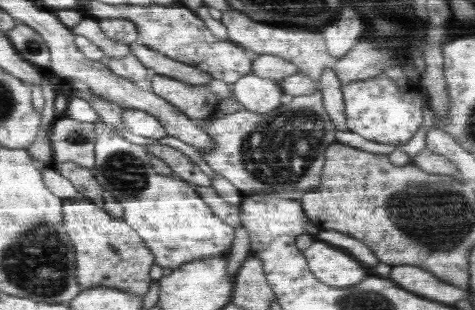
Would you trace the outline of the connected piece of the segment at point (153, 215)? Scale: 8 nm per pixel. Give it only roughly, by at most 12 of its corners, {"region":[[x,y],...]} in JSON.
{"region":[[121,106],[98,114],[94,177],[159,266],[223,253],[233,225],[195,186],[155,172],[121,137]]}

